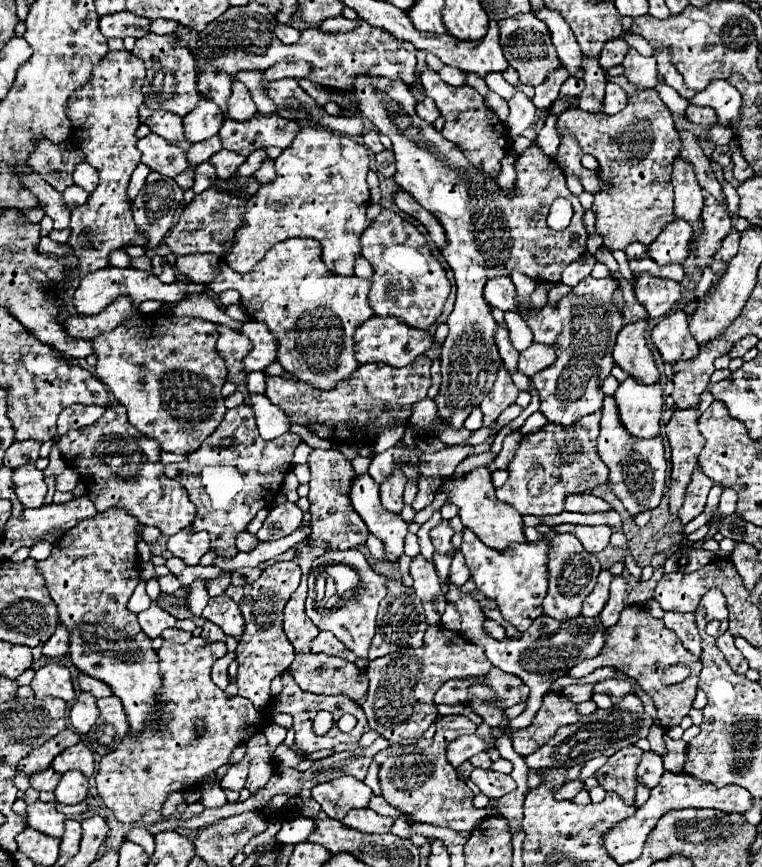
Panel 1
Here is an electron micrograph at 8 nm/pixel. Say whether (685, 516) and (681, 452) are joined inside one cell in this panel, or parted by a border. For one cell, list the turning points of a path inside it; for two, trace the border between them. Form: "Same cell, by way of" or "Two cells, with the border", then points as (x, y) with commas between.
Two cells, with the border (677, 514), (684, 503), (685, 493), (692, 474), (697, 465), (699, 465)

